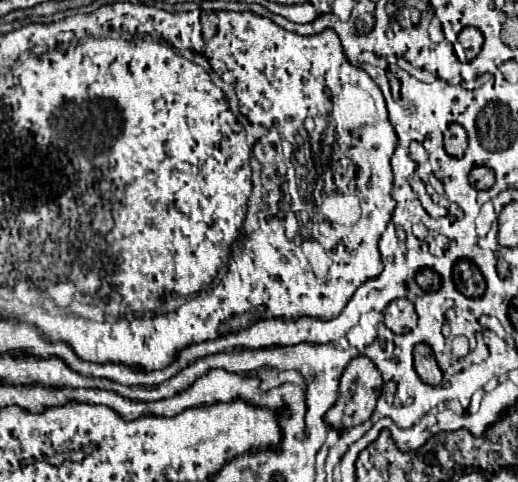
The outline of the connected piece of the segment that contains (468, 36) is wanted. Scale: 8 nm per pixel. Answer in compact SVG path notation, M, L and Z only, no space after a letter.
M465 27L458 34L457 41L453 46L455 54L461 62L470 62L473 60L473 57L477 57L477 53L483 47L483 33L477 27Z

